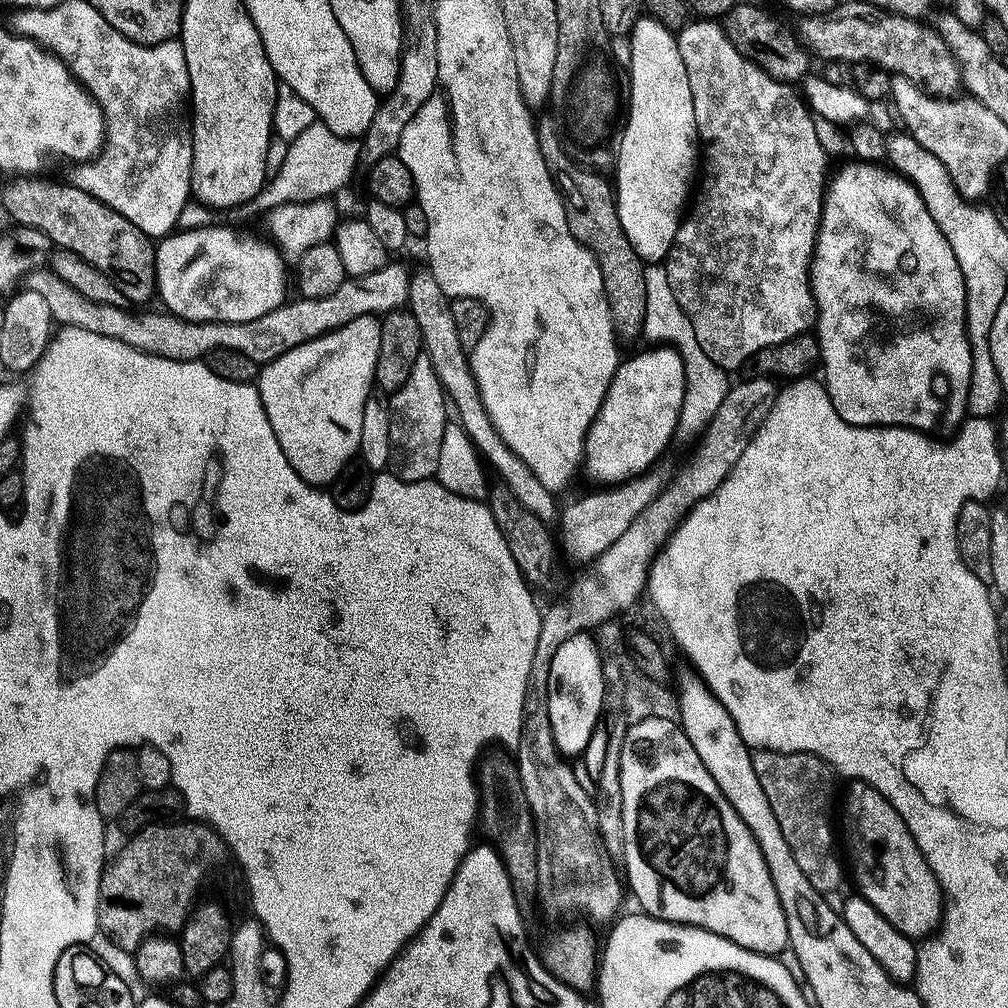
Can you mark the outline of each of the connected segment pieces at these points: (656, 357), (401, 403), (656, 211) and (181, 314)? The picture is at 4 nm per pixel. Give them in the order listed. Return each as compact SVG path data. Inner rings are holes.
M671 346L657 352L644 352L621 363L600 413L588 431L588 445L584 451L586 472L600 483L597 485L625 484L661 461L660 455L676 436L687 390L686 366L680 353Z
M422 354L416 359L416 365L412 367L410 374L410 382L406 382L402 390L395 392L391 400L391 475L407 484L436 480L438 458L442 458L442 438L446 438L446 430L450 423L448 417L450 408L446 403L442 382L434 366L428 361L427 355Z
M642 18L637 22L630 39L633 50L630 65L632 93L629 96L627 93L626 96L624 137L620 140L620 153L616 156L614 195L618 218L622 222L622 230L626 230L626 238L630 238L630 246L634 246L645 265L656 266L667 261L672 252L676 235L685 219L686 209L694 192L694 181L698 176L698 133L694 94L690 90L690 74L686 74L686 62L682 62L677 33L655 18Z
M229 227L180 230L159 241L156 248L156 291L159 303L164 303L171 315L194 324L241 324L266 318L266 314L283 307L289 299L290 272L281 253L271 243L259 244L254 237L243 236L235 232L235 227Z

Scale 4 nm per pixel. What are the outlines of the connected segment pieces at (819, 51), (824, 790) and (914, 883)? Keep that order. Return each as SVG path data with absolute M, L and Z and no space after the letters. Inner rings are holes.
M844 2L827 16L810 16L800 22L800 39L813 57L821 56L824 62L844 60L851 66L877 64L887 72L910 78L910 82L931 96L952 98L961 91L960 66L950 46L936 30L923 28L920 20L908 20L892 12L881 12L871 2Z
M767 750L757 751L752 765L770 800L774 818L778 818L778 826L782 826L782 834L786 834L786 842L790 842L798 866L802 866L802 874L806 874L820 892L831 894L844 880L844 868L836 853L836 836L832 833L832 803L836 800L837 780L832 765L808 752Z
M863 782L853 788L856 789L848 800L848 812L853 820L852 868L856 871L859 895L869 900L903 936L913 942L927 941L946 916L946 897L940 879L932 873L932 867L920 853L907 822L896 813L896 807Z

